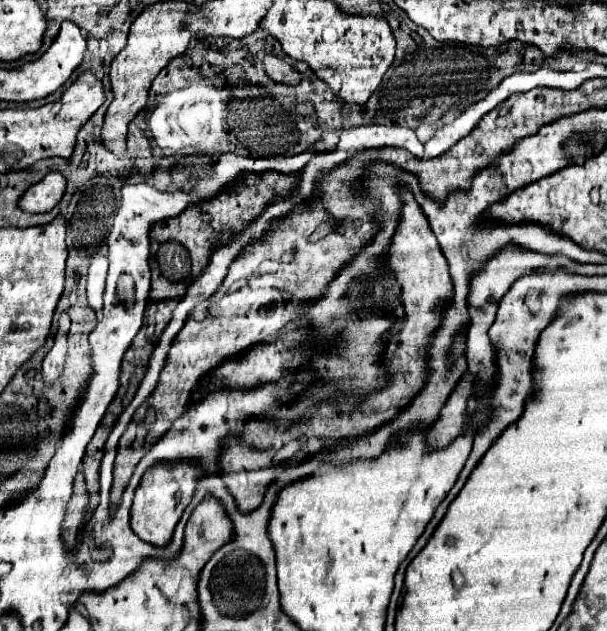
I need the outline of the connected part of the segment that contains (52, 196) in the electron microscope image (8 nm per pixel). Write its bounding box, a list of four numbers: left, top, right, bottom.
[18,174,66,212]

